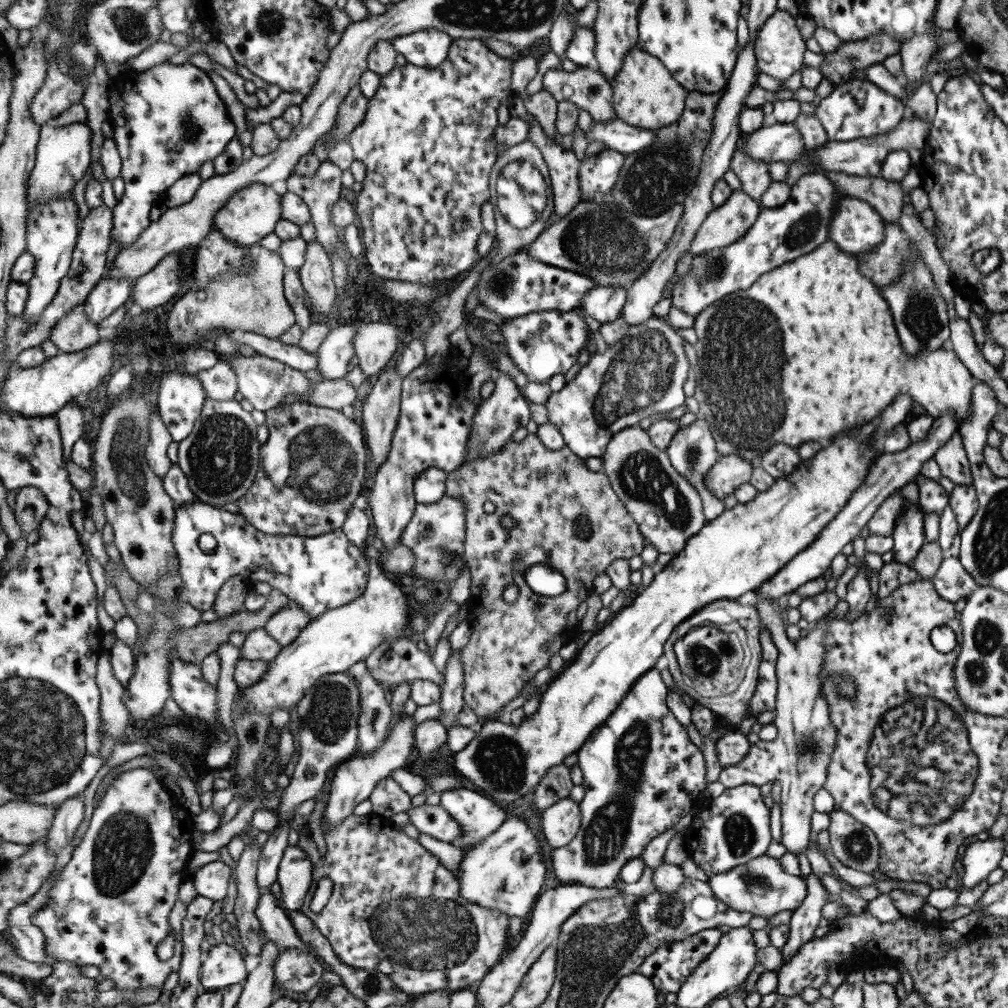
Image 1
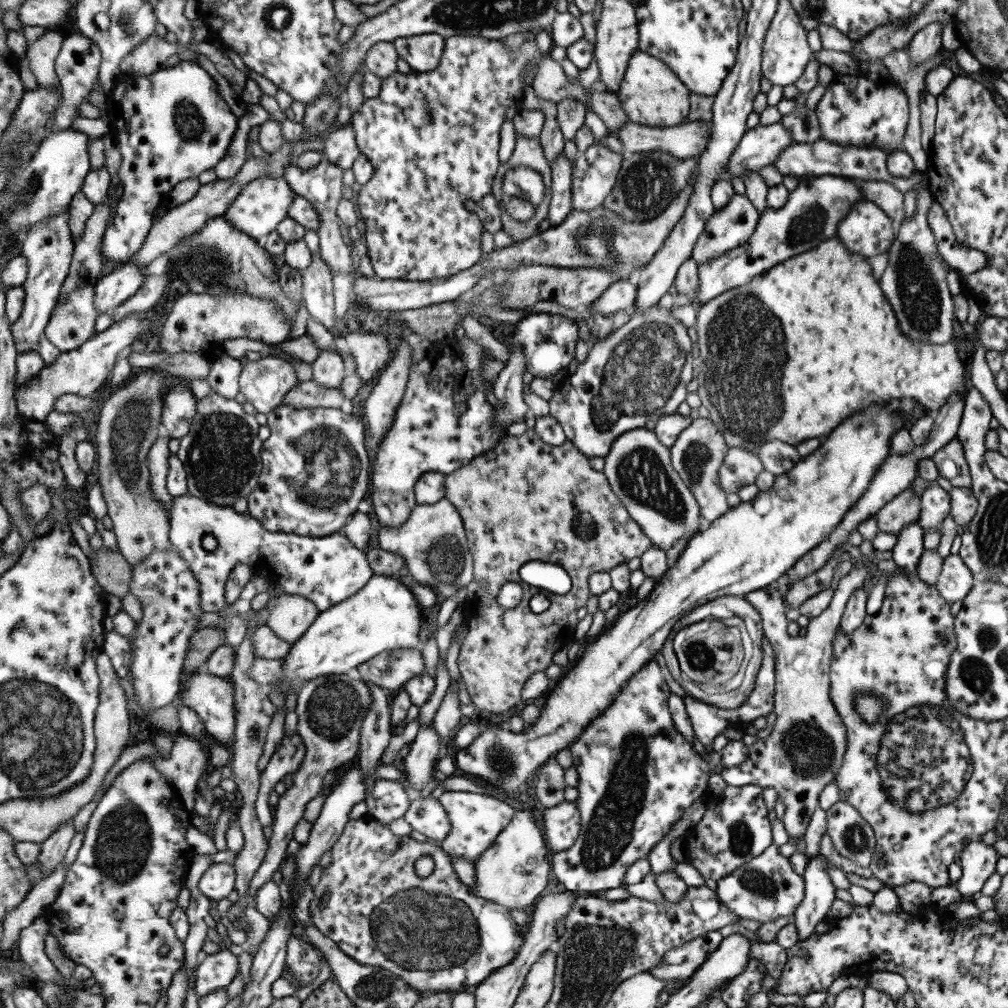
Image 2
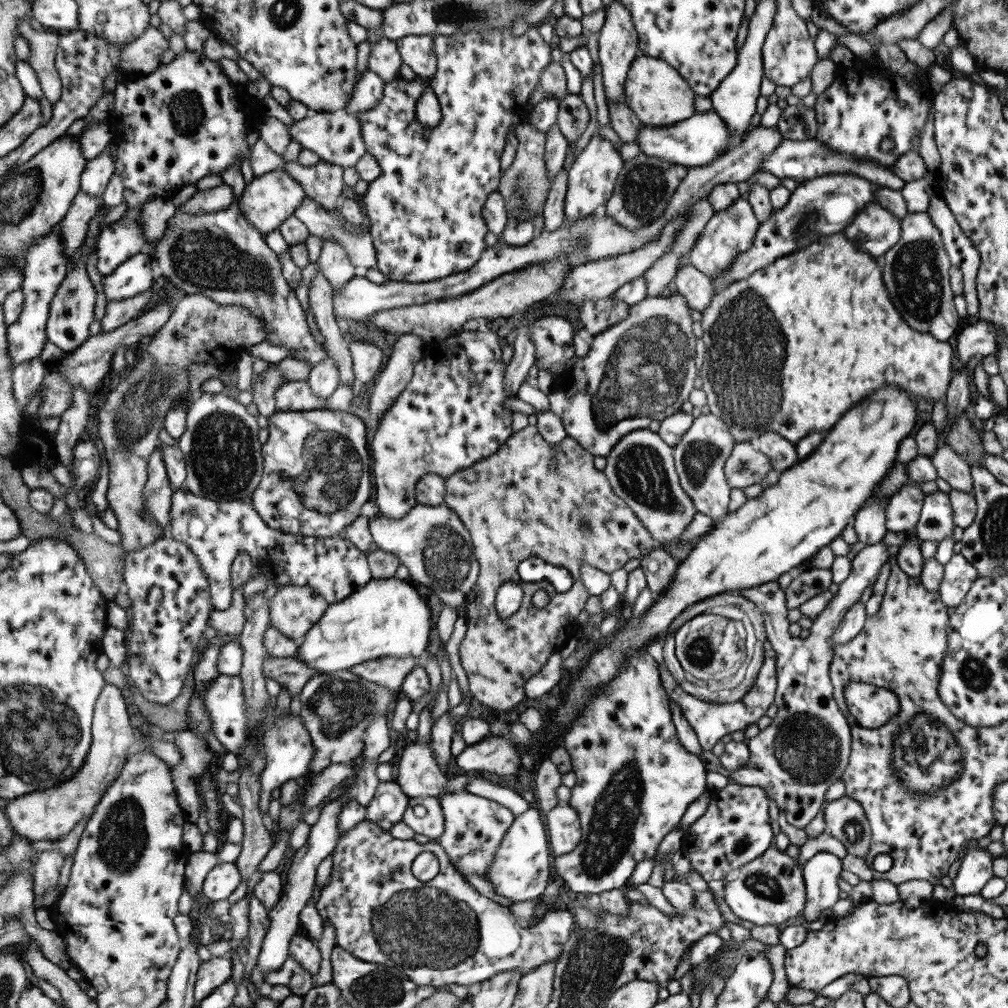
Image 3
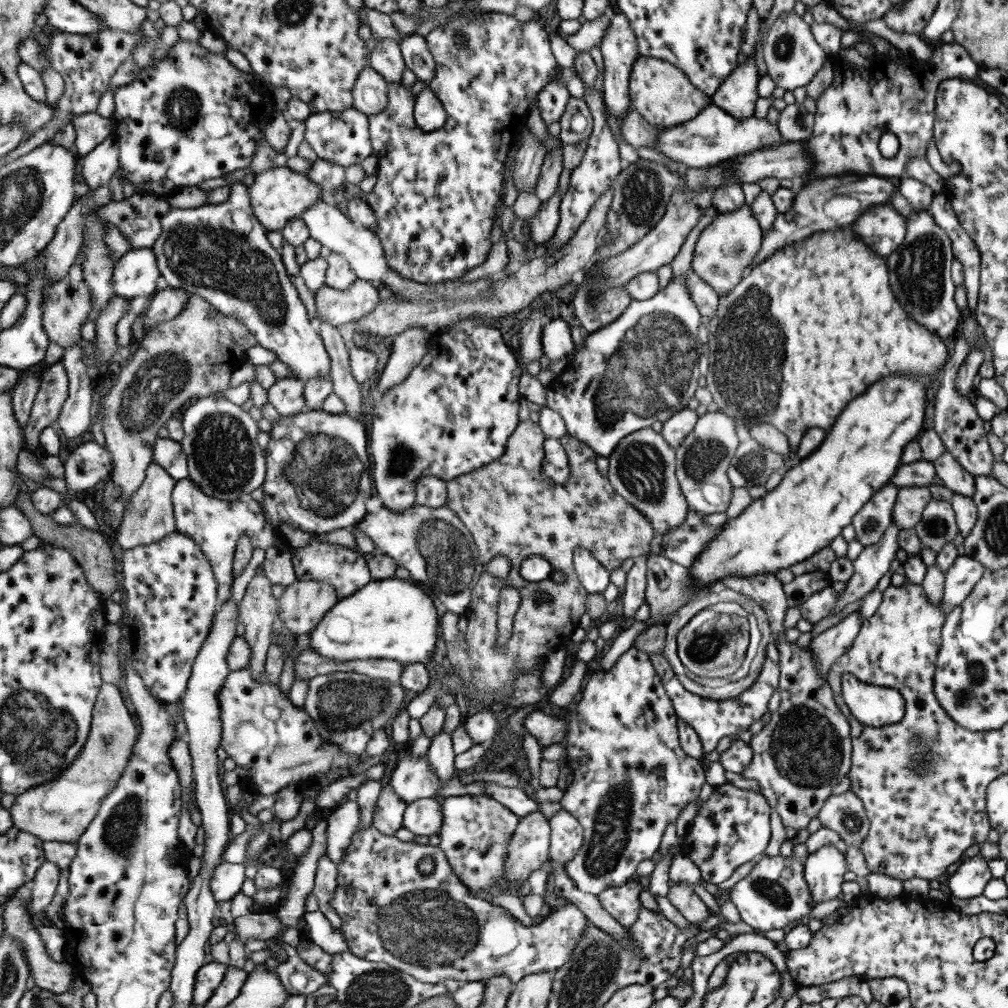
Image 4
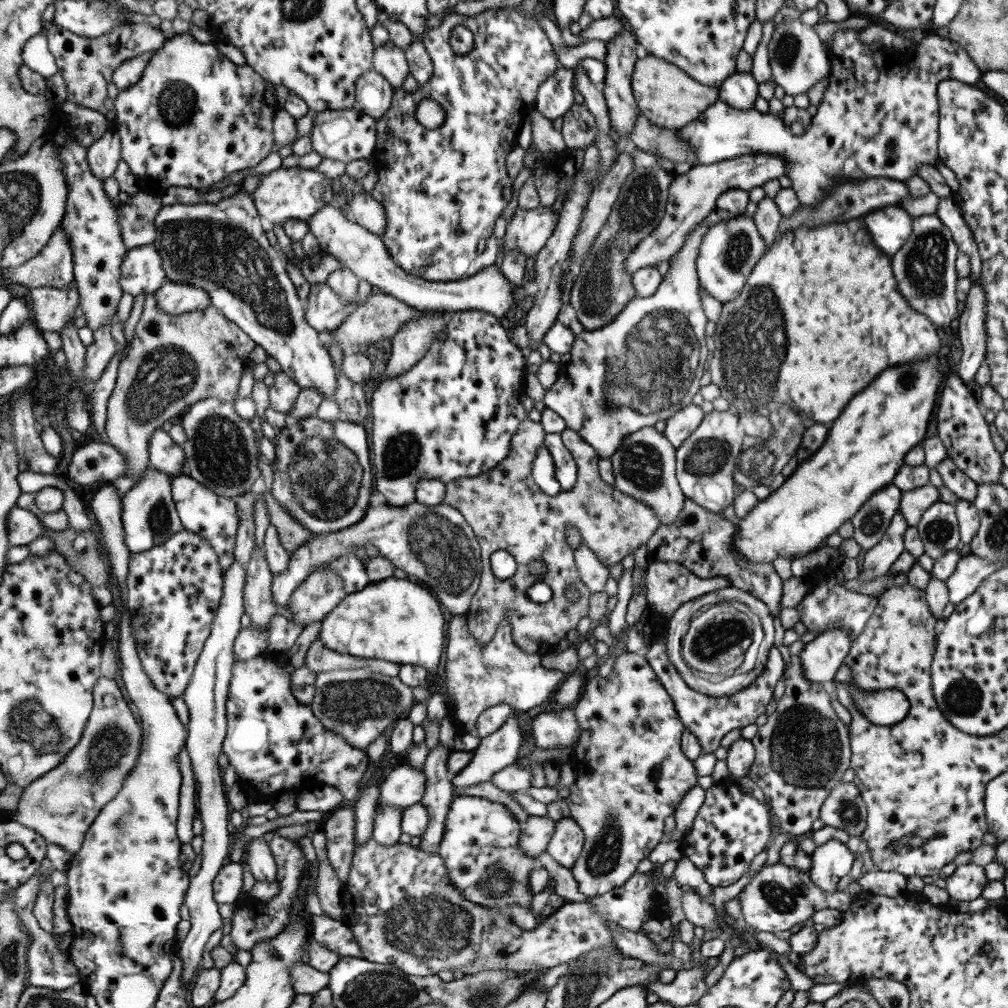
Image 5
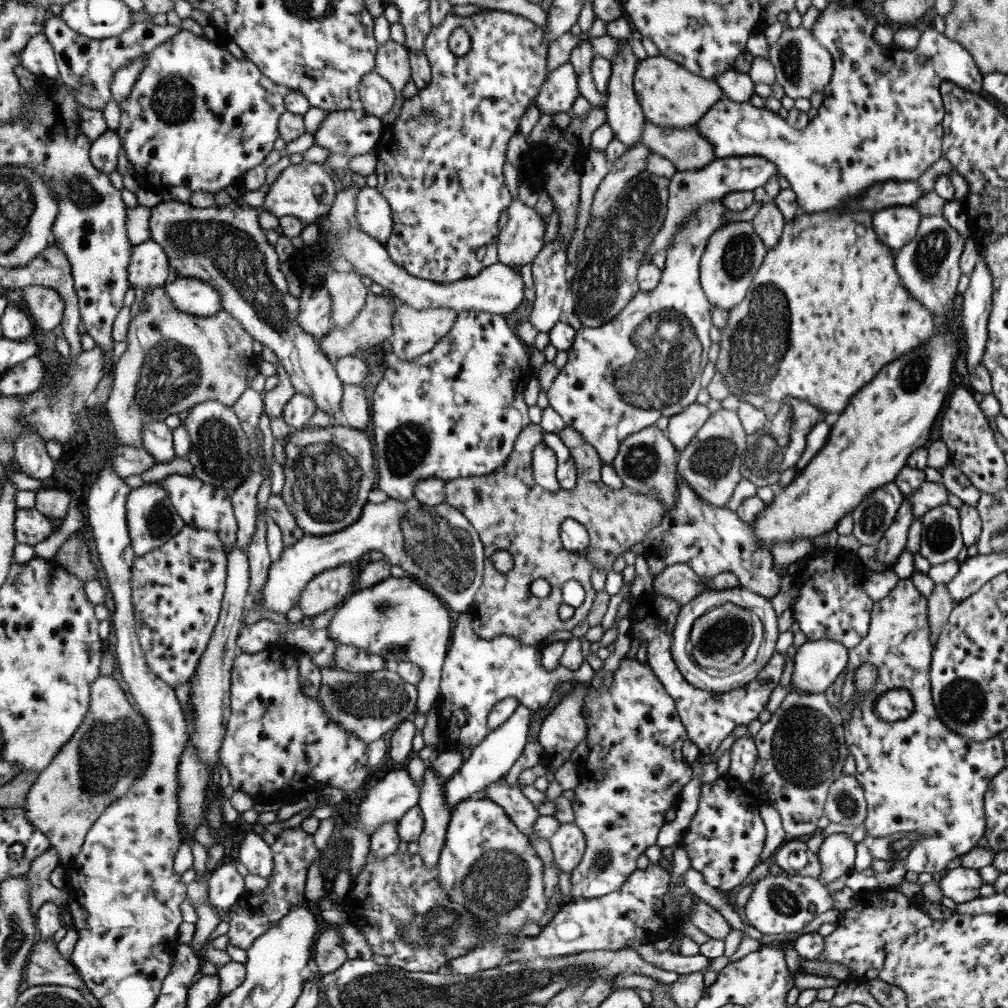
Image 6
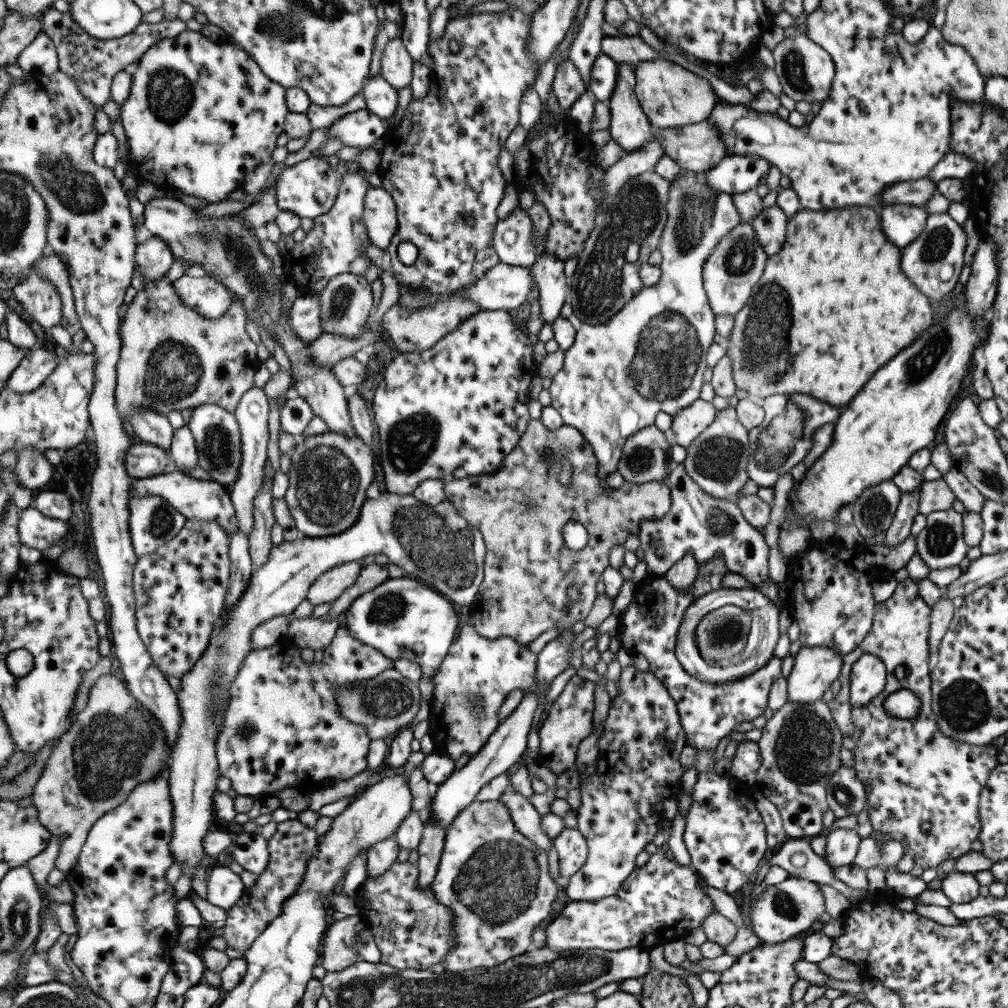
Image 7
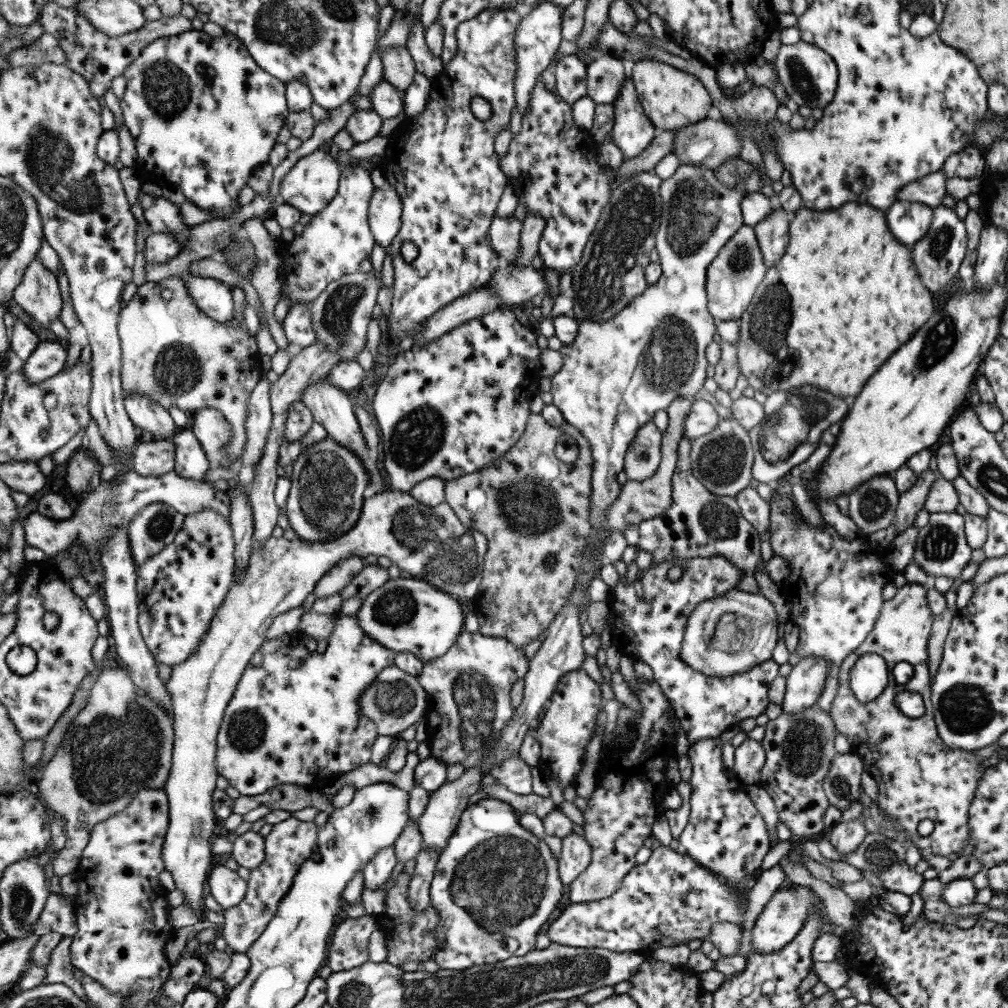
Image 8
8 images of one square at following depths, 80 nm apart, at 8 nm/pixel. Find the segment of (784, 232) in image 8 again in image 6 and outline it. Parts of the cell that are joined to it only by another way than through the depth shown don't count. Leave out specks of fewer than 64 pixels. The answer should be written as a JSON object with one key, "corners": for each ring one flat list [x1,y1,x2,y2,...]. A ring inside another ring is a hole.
{"corners":[[772,203,763,204,750,222,767,251,777,244,786,223,782,214]]}

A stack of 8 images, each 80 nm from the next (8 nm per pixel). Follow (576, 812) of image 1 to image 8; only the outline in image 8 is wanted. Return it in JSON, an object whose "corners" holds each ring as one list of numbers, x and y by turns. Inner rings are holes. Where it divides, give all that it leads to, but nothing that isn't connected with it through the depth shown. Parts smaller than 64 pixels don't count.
{"corners":[[579,833,568,834,562,840,562,853,559,857,560,877,565,884,571,884,592,861,592,846,585,836]]}

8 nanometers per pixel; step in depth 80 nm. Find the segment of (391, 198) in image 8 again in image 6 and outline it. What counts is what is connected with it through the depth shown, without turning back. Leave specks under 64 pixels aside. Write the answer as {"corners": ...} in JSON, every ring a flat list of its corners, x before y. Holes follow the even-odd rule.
{"corners":[[363,187,357,196,360,227,373,238,387,244,394,231,393,209,377,187]]}

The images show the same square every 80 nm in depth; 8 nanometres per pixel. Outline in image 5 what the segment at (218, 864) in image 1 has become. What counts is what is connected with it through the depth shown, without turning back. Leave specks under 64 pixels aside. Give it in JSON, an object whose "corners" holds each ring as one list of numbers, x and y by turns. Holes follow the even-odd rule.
{"corners":[[227,862,214,880,214,896,219,904,235,905,239,896,245,894,244,887,245,863]]}

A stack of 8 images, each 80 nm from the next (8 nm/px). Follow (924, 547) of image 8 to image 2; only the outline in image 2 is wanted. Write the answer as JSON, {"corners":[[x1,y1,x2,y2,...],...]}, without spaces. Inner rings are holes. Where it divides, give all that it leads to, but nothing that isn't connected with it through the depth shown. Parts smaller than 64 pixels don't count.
{"corners":[[929,482,920,495,918,523,923,530,935,529,939,536,942,520,950,512,950,498,948,492,941,489,935,482]]}

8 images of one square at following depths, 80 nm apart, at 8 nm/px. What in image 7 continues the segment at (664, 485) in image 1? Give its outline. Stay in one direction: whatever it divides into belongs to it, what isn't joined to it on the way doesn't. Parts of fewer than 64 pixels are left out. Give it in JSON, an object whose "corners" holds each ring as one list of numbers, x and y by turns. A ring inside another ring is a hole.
{"corners":[[649,425,625,439,616,471,624,481,633,484,664,480,668,476,668,458,670,444,666,432]]}

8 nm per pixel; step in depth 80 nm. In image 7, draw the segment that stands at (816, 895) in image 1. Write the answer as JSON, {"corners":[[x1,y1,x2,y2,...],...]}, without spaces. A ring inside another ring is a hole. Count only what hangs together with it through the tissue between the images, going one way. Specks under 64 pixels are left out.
{"corners":[[836,828,836,830,824,832,825,848,824,861,830,868,847,866,853,860,857,852,861,838,853,828]]}

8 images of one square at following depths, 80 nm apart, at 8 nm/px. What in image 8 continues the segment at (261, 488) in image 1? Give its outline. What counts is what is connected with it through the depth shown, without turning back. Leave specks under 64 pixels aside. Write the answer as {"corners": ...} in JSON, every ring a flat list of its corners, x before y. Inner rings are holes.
{"corners":[[331,437,304,448,292,464,291,488,286,503,290,525,295,529,297,539,311,543,327,543,340,539,356,526,364,510,363,494,370,484,371,476,363,459,350,448,344,447]]}

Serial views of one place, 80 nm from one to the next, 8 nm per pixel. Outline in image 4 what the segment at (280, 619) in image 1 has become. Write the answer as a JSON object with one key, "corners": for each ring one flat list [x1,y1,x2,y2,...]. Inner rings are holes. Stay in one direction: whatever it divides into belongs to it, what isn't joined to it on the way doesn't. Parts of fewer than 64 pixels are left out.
{"corners":[[295,581,289,585,289,590,284,592,279,598,279,619,285,621,285,626,296,636,312,632,321,620,333,609,335,604,340,601,337,591,333,585,323,581]]}

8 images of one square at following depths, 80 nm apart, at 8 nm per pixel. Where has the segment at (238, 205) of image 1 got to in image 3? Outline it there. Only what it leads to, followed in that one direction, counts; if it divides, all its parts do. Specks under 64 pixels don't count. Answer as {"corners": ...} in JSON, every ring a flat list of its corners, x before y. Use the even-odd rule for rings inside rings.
{"corners":[[275,170,254,177,246,185,243,200,241,200,241,211,243,211,245,218,255,228,258,228,261,234,266,236,266,234,276,231,285,220,291,218,297,212,297,208,303,204,303,200,307,200,307,198,309,195,305,193,305,189,297,180,291,178,287,172]]}

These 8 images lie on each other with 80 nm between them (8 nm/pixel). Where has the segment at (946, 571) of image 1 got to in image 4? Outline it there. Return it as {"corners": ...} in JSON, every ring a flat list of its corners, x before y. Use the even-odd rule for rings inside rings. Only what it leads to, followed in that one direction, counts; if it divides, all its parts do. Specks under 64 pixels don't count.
{"corners":[[957,556,944,574,942,603,952,608,961,604,985,572,977,560]]}

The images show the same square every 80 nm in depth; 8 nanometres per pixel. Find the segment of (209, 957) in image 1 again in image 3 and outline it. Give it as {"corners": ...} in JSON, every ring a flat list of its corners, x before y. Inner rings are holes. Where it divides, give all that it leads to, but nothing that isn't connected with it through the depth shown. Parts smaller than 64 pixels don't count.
{"corners":[[211,956,200,966,197,979,196,1000,201,1002,213,994,216,988,225,984,233,976,232,957]]}

